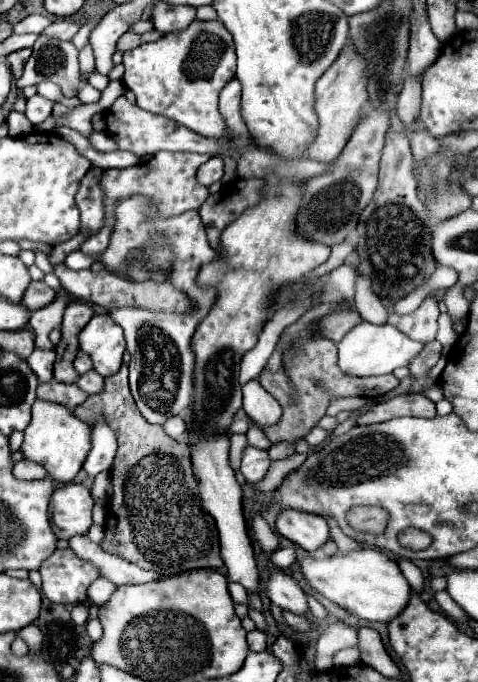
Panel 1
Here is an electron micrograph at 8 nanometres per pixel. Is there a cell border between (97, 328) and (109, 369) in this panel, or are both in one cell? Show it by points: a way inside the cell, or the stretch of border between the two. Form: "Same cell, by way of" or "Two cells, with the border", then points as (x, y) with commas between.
Same cell, by way of (105, 349)

